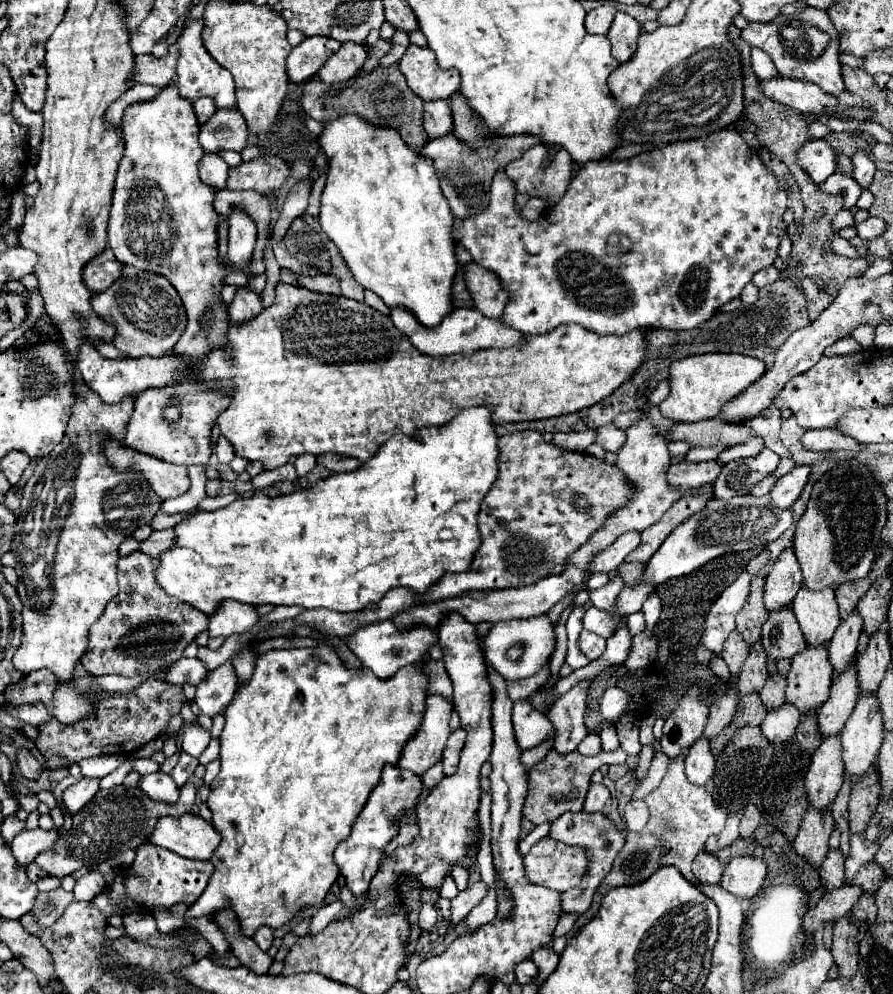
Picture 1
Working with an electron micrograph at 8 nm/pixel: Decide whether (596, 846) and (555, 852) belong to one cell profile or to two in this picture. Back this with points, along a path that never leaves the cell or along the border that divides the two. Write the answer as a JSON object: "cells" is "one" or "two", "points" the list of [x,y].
{"cells":"two","points":[[548,837],[563,844],[583,847],[588,852],[589,867],[579,886],[560,893]]}

